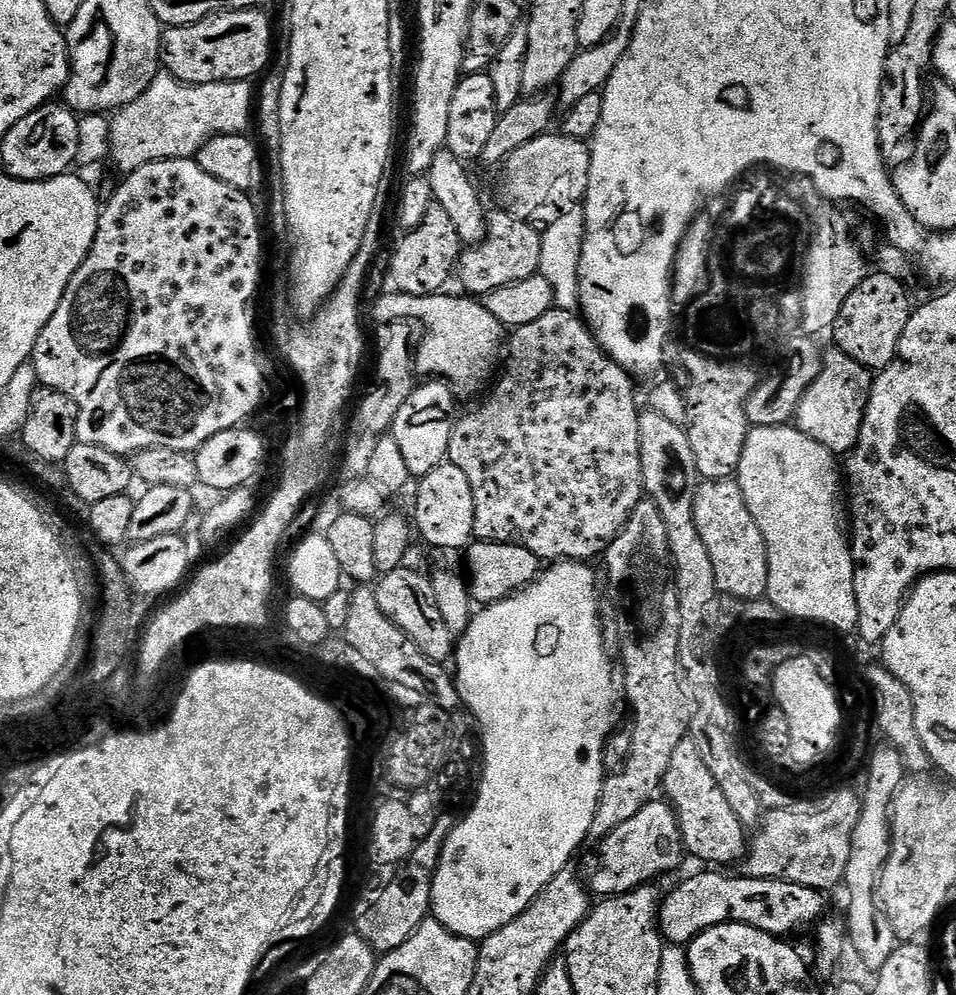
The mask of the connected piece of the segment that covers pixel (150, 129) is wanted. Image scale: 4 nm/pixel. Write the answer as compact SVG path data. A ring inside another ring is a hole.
M161 70L150 86L134 102L116 109L109 123L108 150L120 174L127 174L159 160L191 160L210 138L249 131L248 119L254 116L254 88L247 80L223 80L209 84L184 84L168 71Z

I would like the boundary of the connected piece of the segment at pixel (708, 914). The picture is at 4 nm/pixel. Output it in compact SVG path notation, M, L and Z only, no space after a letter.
M708 870L712 872L696 872L688 876L677 888L672 888L668 893L663 893L658 904L658 923L660 934L668 944L681 946L691 942L699 932L706 928L712 928L716 924L750 924L763 932L769 932L772 936L788 938L791 932L804 928L807 924L815 925L825 915L824 900L819 891L807 888L801 884L793 884L791 880L775 880L774 878L762 878L761 876L727 876L724 870Z

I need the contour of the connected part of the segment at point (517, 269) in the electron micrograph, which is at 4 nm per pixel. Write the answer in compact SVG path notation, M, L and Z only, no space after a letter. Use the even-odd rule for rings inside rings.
M499 210L493 212L493 216L491 213L487 217L488 232L484 240L465 247L460 253L458 280L460 276L460 284L465 288L461 289L476 298L483 298L510 282L522 282L522 278L530 278L540 271L542 242L537 225Z

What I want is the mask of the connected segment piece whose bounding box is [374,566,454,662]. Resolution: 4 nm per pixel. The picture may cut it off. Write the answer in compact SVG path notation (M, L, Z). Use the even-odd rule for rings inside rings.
M401 566L385 572L375 581L378 606L382 606L384 613L420 647L422 654L437 662L447 661L447 656L449 659L454 652L454 637L442 618L431 579L408 567Z

